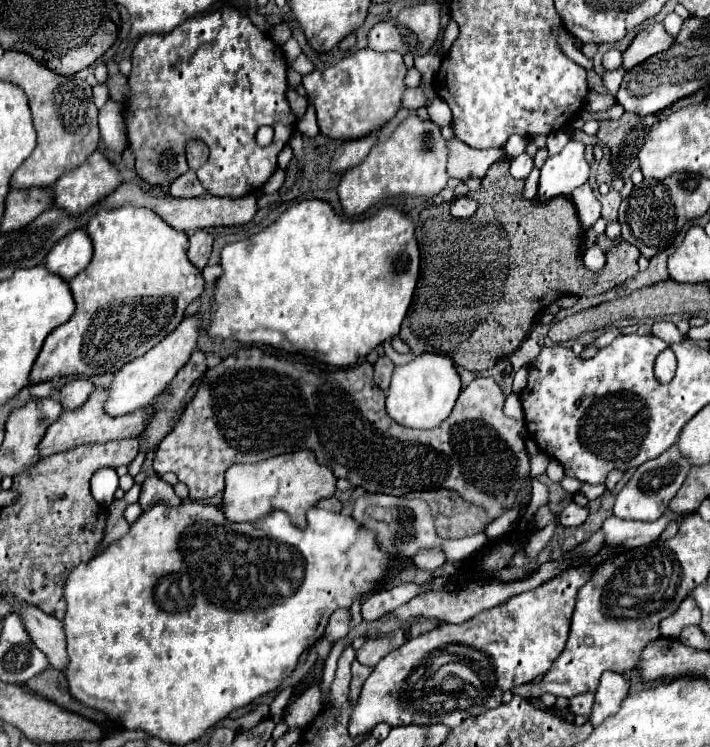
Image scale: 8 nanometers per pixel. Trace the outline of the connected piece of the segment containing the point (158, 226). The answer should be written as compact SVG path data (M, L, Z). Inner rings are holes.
M131 203L117 209L99 207L87 223L87 233L93 241L93 259L83 273L69 281L77 309L67 323L47 335L31 371L33 381L49 381L61 375L117 373L125 363L145 355L161 339L173 333L183 321L185 307L203 291L203 277L187 259L187 235L175 231L151 209L135 207Z

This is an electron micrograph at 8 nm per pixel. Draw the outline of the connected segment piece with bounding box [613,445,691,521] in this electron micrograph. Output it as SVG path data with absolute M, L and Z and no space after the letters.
M675 445L669 451L665 451L663 455L659 455L657 459L643 463L633 473L633 477L627 481L627 485L617 493L613 515L619 519L625 519L625 521L655 521L655 519L659 519L665 513L667 503L675 497L675 493L683 485L689 469L691 469L689 463L679 455Z

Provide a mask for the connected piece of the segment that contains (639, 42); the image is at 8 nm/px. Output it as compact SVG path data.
M649 23L643 31L637 33L637 37L631 41L631 45L623 51L623 63L621 69L633 69L635 65L643 63L651 55L657 55L673 45L673 37L667 35L661 23Z

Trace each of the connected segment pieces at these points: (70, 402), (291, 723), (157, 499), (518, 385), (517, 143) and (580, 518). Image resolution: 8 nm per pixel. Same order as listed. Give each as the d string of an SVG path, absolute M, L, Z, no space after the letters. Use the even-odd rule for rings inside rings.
M77 377L61 387L61 405L65 409L79 409L93 391L95 391L95 385L89 379Z
M311 685L287 705L283 721L287 723L289 729L305 727L319 715L319 711L321 711L321 693L317 685Z
M157 475L145 479L145 483L141 485L141 497L139 497L139 505L143 507L143 511L147 511L149 507L157 505L157 503L165 503L171 507L181 505L181 499L175 495L173 487L165 481L161 481Z
M525 365L525 367L521 367L517 373L515 373L515 381L513 381L513 391L519 395L523 389L525 389L525 385L527 385L527 373L529 373L529 367Z
M511 135L509 141L505 143L505 153L513 159L519 153L523 153L525 147L527 147L527 137L523 137L523 135Z
M569 503L569 505L561 511L561 515L559 515L559 523L561 523L563 527L577 527L577 525L581 525L585 519L587 519L587 509L585 509L585 507L579 507L579 505L575 505L575 503Z

